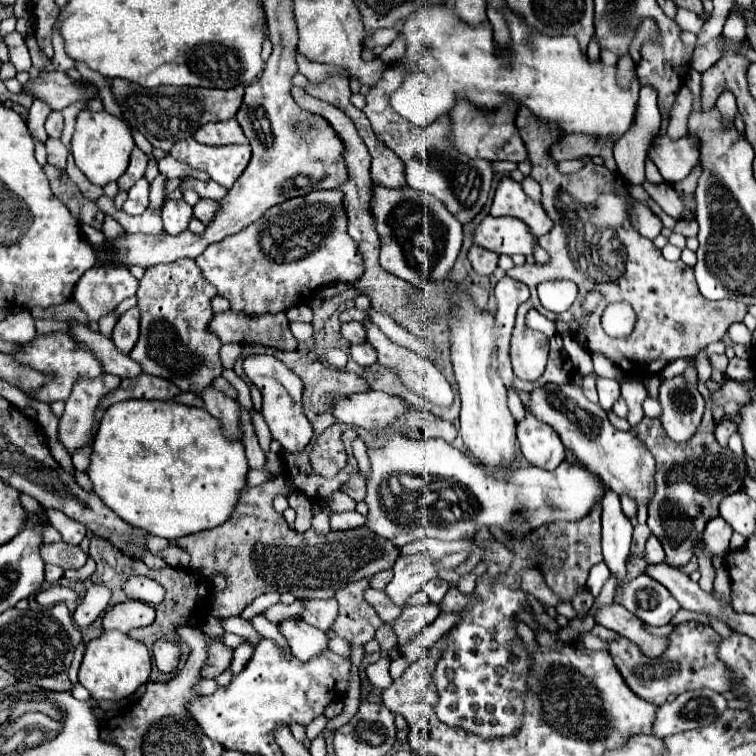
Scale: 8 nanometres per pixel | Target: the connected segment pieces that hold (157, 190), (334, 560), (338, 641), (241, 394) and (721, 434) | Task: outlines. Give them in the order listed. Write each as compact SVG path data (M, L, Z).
M157 176L153 182L151 182L151 194L149 194L149 210L159 210L165 202L165 192L163 192L163 186L165 186L165 176Z
M277 476L261 486L245 488L227 522L177 540L177 546L191 554L189 568L195 574L207 578L215 572L223 572L231 578L229 588L223 590L223 598L239 598L239 612L267 590L277 590L281 594L291 592L299 600L333 598L341 586L393 568L393 562L399 556L399 550L389 540L373 534L367 526L329 532L325 536L319 536L313 530L301 534L291 530L285 518L273 508L273 498L293 490L293 482L285 476Z
M329 630L329 648L335 652L335 654L341 654L345 660L351 660L351 644L347 644L343 638L339 638L337 634L333 634Z
M223 370L221 372L221 376L225 376L225 380L229 380L231 382L231 386L237 390L237 402L249 412L249 414L253 414L253 404L251 404L251 396L249 396L249 386L233 372L233 370Z
M725 419L721 424L715 426L715 438L721 446L727 446L727 438L730 438L736 432L737 427L732 420Z

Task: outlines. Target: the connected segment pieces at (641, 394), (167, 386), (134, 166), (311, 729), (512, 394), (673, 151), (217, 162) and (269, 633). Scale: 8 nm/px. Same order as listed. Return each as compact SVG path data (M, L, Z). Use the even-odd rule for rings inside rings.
M629 378L621 384L621 396L625 398L627 406L629 406L629 424L635 426L641 418L643 418L643 408L641 402L647 398L647 390L641 384L641 380Z
M139 374L137 378L123 378L119 388L109 392L97 406L95 410L95 420L97 424L103 418L103 412L121 400L131 400L131 398L147 398L147 400L171 400L173 396L179 394L179 388L173 386L169 380L159 378L159 376L149 376L149 374Z
M135 148L133 154L131 154L129 168L127 168L125 174L117 180L117 184L119 184L119 192L127 192L137 180L141 180L143 174L145 174L147 164L149 164L149 158L147 158L139 148Z
M321 714L321 718L315 718L313 722L309 722L309 726L307 726L307 738L313 740L313 738L315 738L323 728L325 728L325 724L327 724L325 714Z
M509 390L507 396L509 396L509 410L511 410L513 418L515 418L515 420L523 420L523 416L525 416L525 408L523 408L523 404L521 404L519 394L517 394L515 390Z
M659 132L649 146L647 158L655 162L661 176L669 184L675 184L689 174L693 164L697 164L697 148L693 146L693 140L689 140L687 136L671 140L669 134ZM683 166L689 166L689 170L685 170Z
M185 138L177 142L169 154L195 170L207 172L215 182L225 188L233 186L233 182L243 174L251 160L251 148L247 144L205 146L199 144L195 138Z
M259 614L259 616L255 616L251 622L253 622L253 626L255 626L255 628L265 636L265 638L271 638L273 642L277 642L277 646L281 646L281 650L285 650L285 654L291 652L291 650L289 650L289 644L285 642L285 638L279 636L281 632L277 630L277 626L273 626L265 616Z

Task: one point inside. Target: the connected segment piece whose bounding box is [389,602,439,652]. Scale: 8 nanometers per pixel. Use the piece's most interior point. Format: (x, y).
(413, 618)

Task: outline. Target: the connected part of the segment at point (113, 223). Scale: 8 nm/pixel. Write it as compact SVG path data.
M105 216L105 222L103 222L103 226L101 226L101 232L103 232L105 240L113 240L113 238L117 238L119 234L123 234L123 228L121 228L121 224L119 224L115 218Z

